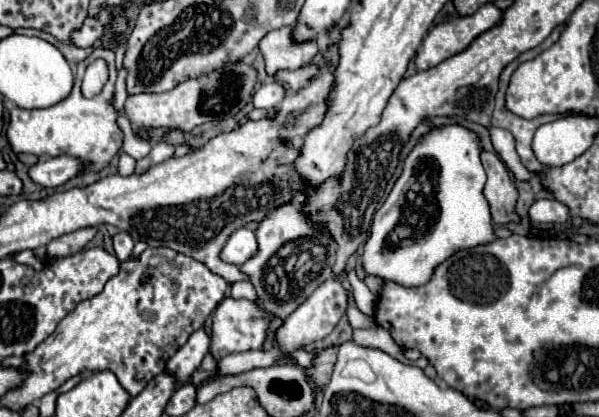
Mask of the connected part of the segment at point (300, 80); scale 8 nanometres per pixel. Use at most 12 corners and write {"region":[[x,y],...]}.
{"region":[[308,64],[296,72],[278,72],[286,90],[300,90],[320,74]]}

